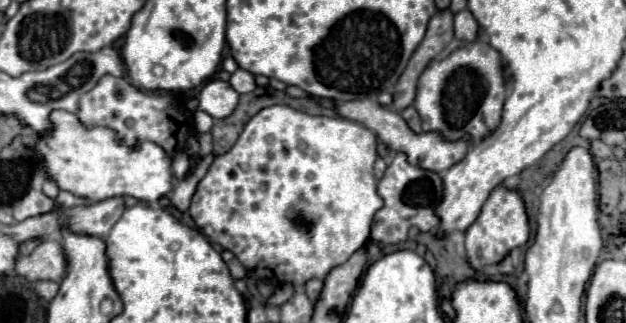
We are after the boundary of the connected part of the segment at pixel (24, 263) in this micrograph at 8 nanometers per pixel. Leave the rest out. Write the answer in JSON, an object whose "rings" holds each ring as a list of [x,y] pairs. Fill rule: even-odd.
{"rings":[[[52,239],[38,243],[32,255],[20,255],[16,259],[16,273],[28,281],[48,279],[60,283],[66,275],[66,257],[62,253],[62,245]]]}

